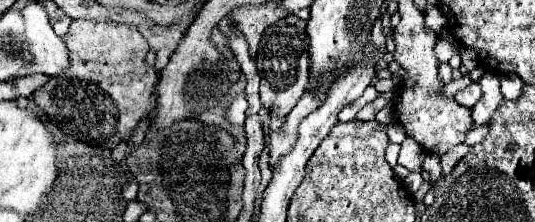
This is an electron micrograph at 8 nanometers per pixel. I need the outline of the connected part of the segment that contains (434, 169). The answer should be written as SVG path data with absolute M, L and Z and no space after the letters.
M427 154L425 162L423 162L423 170L431 176L431 184L441 176L441 164L439 164L439 156Z

